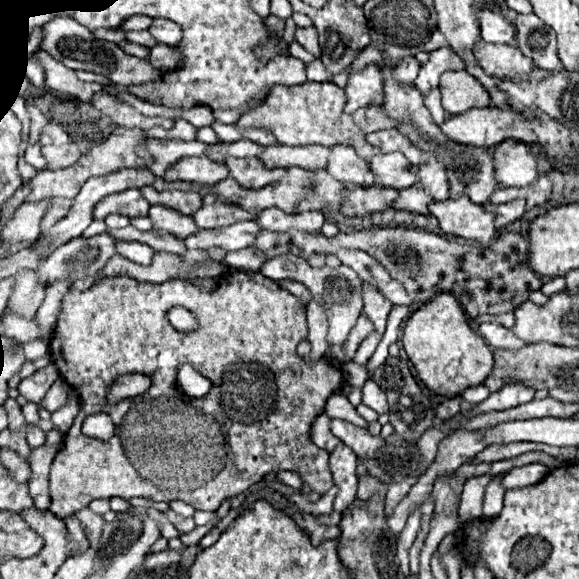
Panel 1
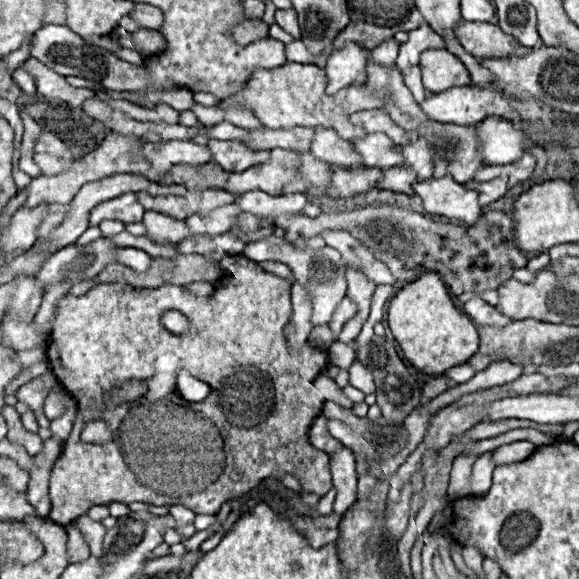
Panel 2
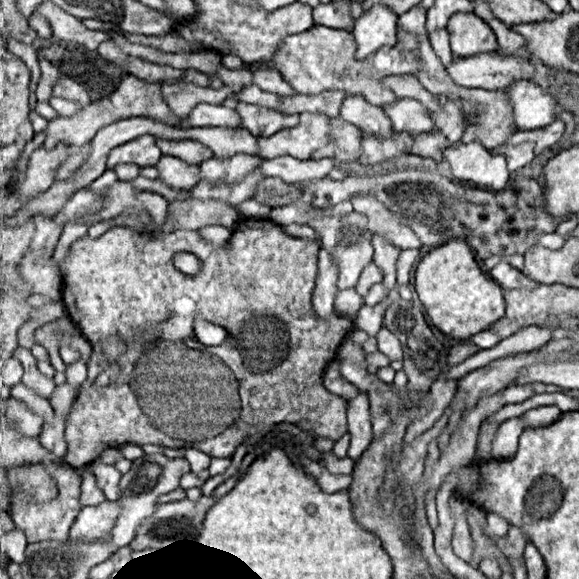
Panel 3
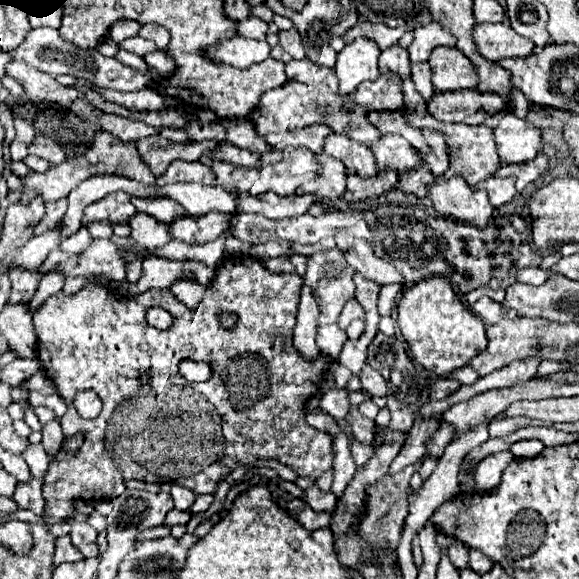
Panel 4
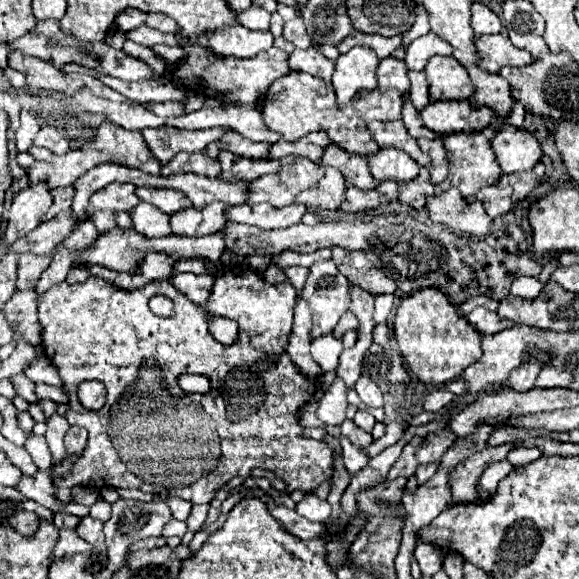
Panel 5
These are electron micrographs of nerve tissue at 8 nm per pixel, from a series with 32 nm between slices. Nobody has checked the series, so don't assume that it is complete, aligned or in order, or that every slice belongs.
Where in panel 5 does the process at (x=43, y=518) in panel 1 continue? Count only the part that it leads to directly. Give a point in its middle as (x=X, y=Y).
(x=25, y=564)

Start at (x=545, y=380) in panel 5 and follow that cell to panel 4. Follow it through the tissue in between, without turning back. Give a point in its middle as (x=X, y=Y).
(x=548, y=367)

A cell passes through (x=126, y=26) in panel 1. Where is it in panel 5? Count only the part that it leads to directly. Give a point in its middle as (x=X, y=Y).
(x=127, y=20)

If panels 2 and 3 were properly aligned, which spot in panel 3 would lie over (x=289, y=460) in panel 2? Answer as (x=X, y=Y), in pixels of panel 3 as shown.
(x=304, y=404)

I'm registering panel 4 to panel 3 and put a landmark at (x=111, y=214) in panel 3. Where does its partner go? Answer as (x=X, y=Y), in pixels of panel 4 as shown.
(x=85, y=271)

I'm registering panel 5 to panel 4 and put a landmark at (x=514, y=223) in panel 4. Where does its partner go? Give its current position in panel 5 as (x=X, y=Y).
(x=510, y=233)

